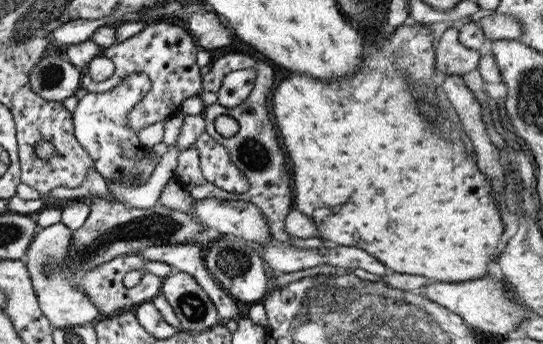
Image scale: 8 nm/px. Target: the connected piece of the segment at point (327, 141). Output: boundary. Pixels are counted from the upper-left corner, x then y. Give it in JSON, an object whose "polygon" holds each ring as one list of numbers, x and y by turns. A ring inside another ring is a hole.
{"polygon":[[414,21,406,22,398,28,390,30,387,40,370,45,364,50,360,71,353,76,332,80,331,82,321,82,300,75,293,75,288,79,279,76,270,93,268,113,274,121,274,127,279,133,279,137,281,137,281,145,283,145,283,151,287,155,287,163,289,163,289,169,291,169,291,181,293,181,292,209,307,215,309,219,315,219,313,225,317,229,319,239,331,241,331,243,337,243,337,245,343,245,343,247,357,247,357,249,369,253,371,257,375,257,379,263,383,263,383,267,395,271,395,273,409,273,409,275,415,273,415,275,423,275,423,277,435,282,462,282,487,274,487,263,491,259,495,261,495,255,501,252,501,249,497,249,497,239,501,241,501,229,503,227,501,227,497,209,491,201,489,185,485,183,485,177,477,171,475,161,471,161,469,153,465,151,465,147,461,143,461,125,459,125,459,121,453,123,447,117,447,109,439,103,435,87,431,83,431,76,436,71,433,67,435,58,432,43,433,33,428,25],[412,91,423,93,427,96,427,100,435,102,437,117,439,117,439,127,437,127,439,131,433,131,431,127,427,127,425,121,421,121,421,117,417,115,419,109,417,109,417,101,413,99]]}

